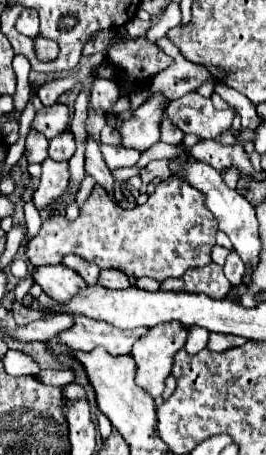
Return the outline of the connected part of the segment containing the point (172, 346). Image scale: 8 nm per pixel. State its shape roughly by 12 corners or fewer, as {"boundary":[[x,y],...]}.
{"boundary":[[161,323],[135,345],[135,381],[159,397],[187,327]]}

